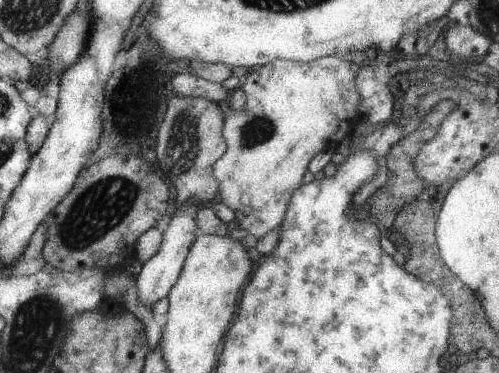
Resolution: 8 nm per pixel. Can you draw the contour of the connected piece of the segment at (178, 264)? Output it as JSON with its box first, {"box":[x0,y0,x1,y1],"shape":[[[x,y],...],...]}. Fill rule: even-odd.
{"box":[135,202,203,309],"shape":[[[186,202],[167,223],[163,229],[159,248],[154,255],[142,264],[141,271],[135,277],[136,301],[151,309],[153,304],[168,295],[169,289],[175,284],[181,269],[187,251],[191,243],[196,239],[199,231],[195,225],[194,217],[196,211],[203,206],[195,206],[192,202]]]}

